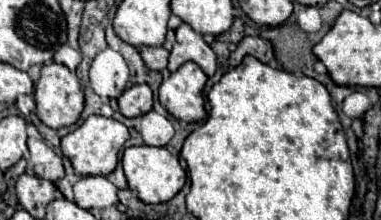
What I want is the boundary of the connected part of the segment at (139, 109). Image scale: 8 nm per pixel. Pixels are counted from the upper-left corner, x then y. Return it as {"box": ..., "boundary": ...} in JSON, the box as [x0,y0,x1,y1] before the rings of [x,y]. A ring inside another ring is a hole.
{"box":[119,85,153,117],"boundary":[[[131,85],[119,97],[119,111],[125,117],[139,117],[153,109],[153,93],[149,85]]]}

